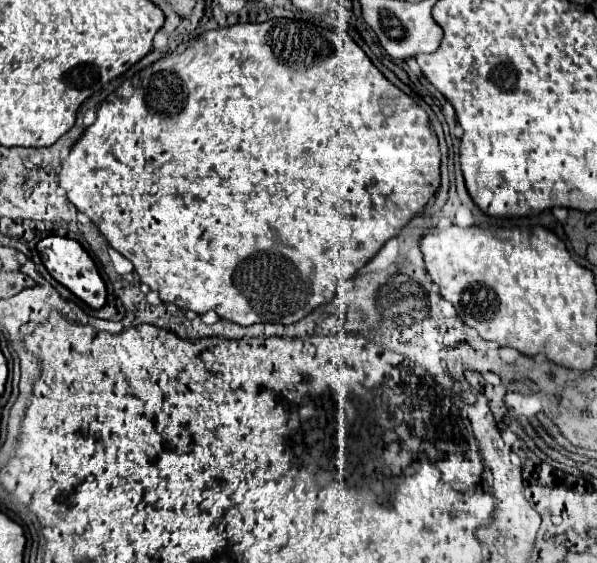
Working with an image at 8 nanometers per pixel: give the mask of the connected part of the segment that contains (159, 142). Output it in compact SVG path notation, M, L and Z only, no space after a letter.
M276 18L276 20L262 22L262 24L234 24L234 26L226 26L226 28L208 30L206 34L200 34L196 40L190 40L188 46L176 48L172 54L156 60L148 68L136 72L132 78L124 80L120 84L120 88L116 88L100 104L96 122L92 126L88 126L86 132L84 132L84 136L70 148L68 158L62 160L62 168L60 168L60 174L58 176L60 176L60 186L68 194L68 200L98 226L98 230L104 234L104 238L108 240L108 244L114 250L118 250L120 254L124 254L134 264L134 272L140 276L140 282L146 284L150 290L156 290L160 294L160 300L162 302L182 300L182 308L186 308L186 310L192 310L196 314L206 314L206 312L214 310L220 318L226 318L226 320L236 322L240 326L250 326L250 324L256 324L256 322L294 324L300 318L304 318L306 314L310 314L318 304L332 302L334 296L336 296L338 284L344 282L344 280L348 280L348 278L352 278L390 238L394 238L428 204L430 198L434 198L434 194L436 194L436 190L440 186L440 148L438 148L438 138L436 138L436 134L434 134L434 130L430 126L428 114L418 104L414 104L410 98L406 98L396 86L392 86L384 78L384 74L370 62L370 58L364 54L364 50L348 34L338 34L336 36L332 30L320 28L320 26L312 24L312 22Z

